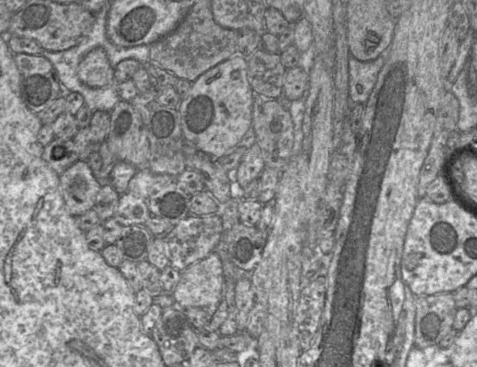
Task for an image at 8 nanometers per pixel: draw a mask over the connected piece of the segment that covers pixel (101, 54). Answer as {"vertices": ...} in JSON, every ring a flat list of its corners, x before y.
{"vertices":[[94,48,83,57,77,69,77,76,83,84,92,88,117,85,114,69,102,48]]}

